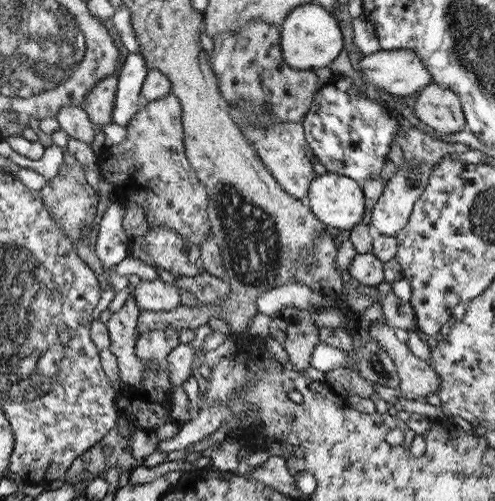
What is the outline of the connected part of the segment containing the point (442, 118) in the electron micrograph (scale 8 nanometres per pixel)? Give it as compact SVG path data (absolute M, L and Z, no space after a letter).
M430 83L410 100L416 116L435 130L454 134L466 128L460 99L453 90Z

